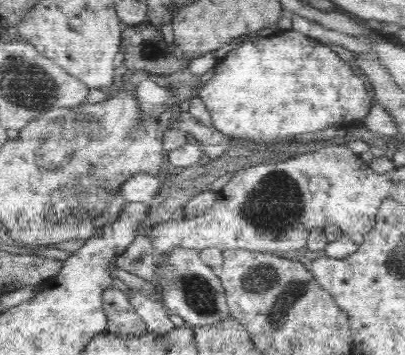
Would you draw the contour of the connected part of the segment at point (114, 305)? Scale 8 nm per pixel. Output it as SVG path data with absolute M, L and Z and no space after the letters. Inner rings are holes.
M103 289L103 311L107 316L106 331L116 336L141 336L147 332L145 322L121 290Z

